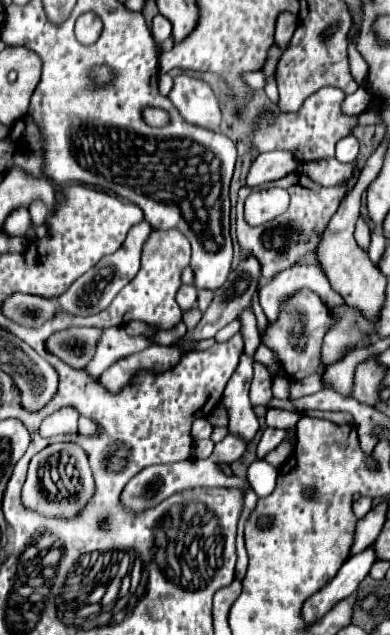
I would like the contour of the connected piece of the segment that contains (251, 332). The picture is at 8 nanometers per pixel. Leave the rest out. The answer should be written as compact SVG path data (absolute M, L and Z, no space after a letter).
M248 308L240 314L240 322L242 322L242 336L246 342L246 354L254 356L256 348L260 346L260 334L258 334L258 326L256 326L256 318L254 318L252 308Z

